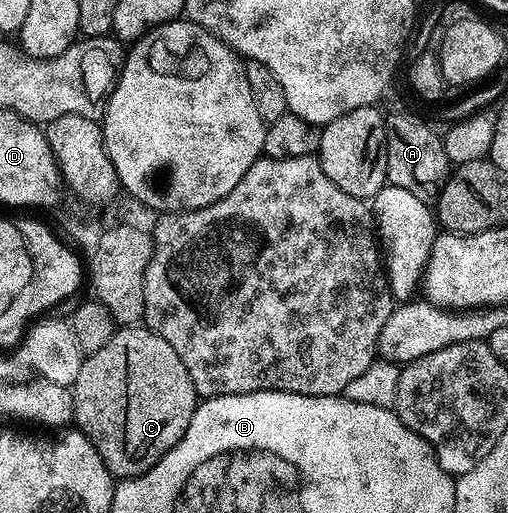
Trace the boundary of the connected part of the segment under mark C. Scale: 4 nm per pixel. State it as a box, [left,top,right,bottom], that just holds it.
[72,325,200,480]

